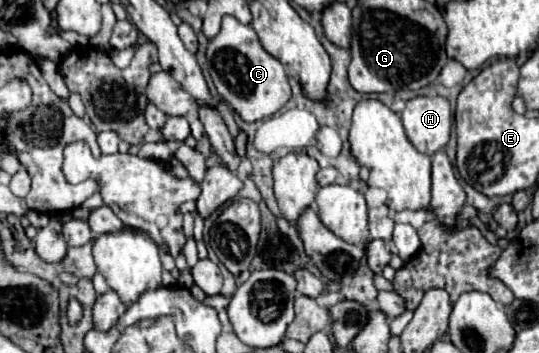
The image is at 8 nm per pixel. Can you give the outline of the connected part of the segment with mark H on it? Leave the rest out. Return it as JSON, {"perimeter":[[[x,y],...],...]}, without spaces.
{"perimeter":[[[415,96],[407,100],[401,120],[409,142],[427,156],[435,154],[449,142],[451,106],[447,98]]]}

